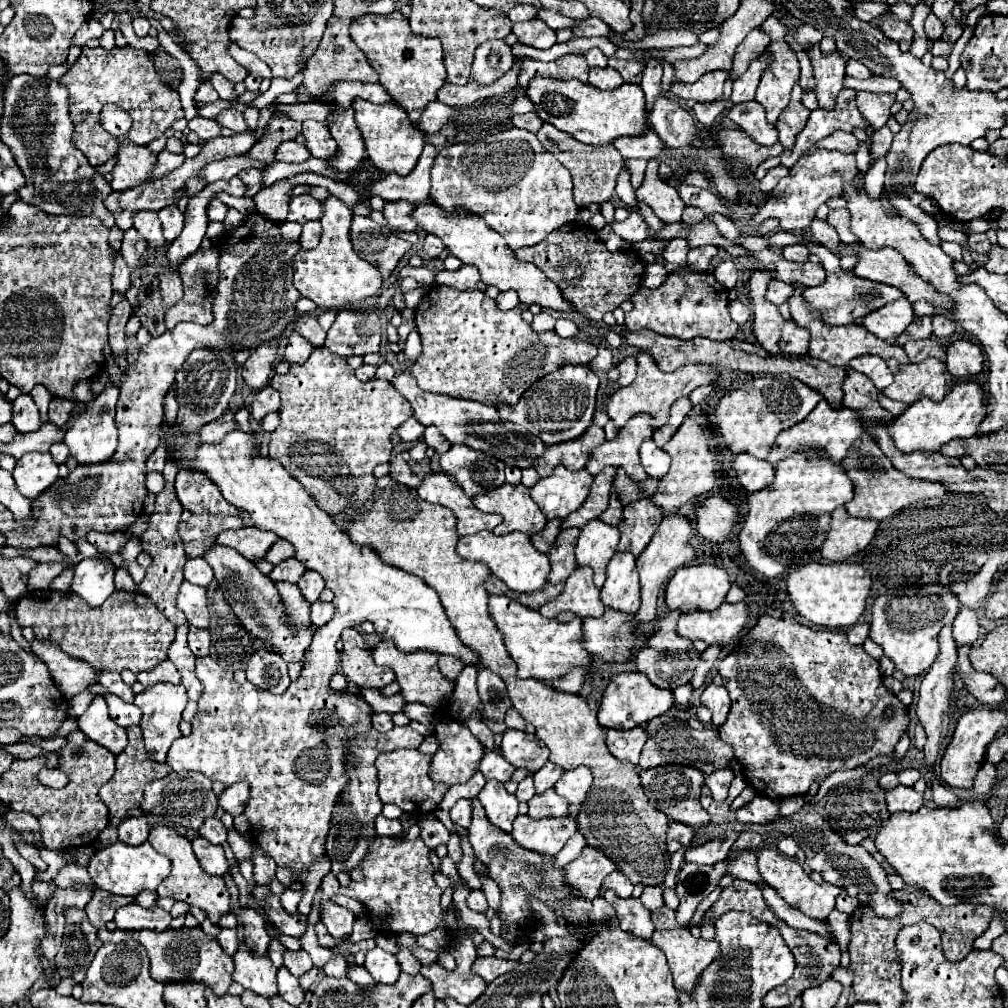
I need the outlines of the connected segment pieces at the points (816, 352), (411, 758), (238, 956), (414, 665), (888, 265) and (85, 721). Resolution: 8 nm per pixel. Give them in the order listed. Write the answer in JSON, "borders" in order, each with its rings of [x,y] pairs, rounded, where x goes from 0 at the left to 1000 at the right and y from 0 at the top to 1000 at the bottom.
{"borders":[[[[789,297],[789,299],[783,299],[783,305],[785,305],[785,314],[787,318],[793,322],[793,324],[799,324],[805,328],[805,338],[803,338],[803,352],[809,354],[809,356],[816,356],[824,362],[830,362],[830,364],[838,364],[844,356],[848,354],[854,354],[854,352],[872,352],[876,356],[890,356],[892,360],[902,360],[902,354],[898,352],[896,344],[892,342],[884,342],[880,338],[874,338],[870,336],[868,332],[862,332],[862,328],[852,322],[852,320],[842,320],[842,322],[822,322],[818,318],[814,318],[813,311],[811,309],[805,309],[803,303],[799,303],[799,299],[795,297]]],[[[394,743],[388,747],[378,747],[372,755],[374,761],[374,771],[376,771],[376,791],[380,797],[392,797],[402,805],[402,797],[408,795],[414,805],[418,807],[428,807],[436,799],[436,791],[441,789],[443,779],[439,777],[430,777],[424,761],[426,761],[428,749],[420,749],[412,743]]],[[[243,934],[231,947],[233,963],[231,971],[243,981],[249,981],[261,989],[275,987],[275,961],[271,959],[267,947],[255,947]]],[[[378,636],[376,640],[372,640],[368,644],[368,650],[374,660],[380,660],[380,662],[386,662],[392,666],[392,672],[394,672],[394,678],[398,682],[398,689],[402,695],[436,701],[447,693],[451,680],[436,668],[434,650],[420,648],[420,646],[418,648],[402,648],[402,646],[396,646],[388,636]]],[[[852,243],[852,247],[848,249],[848,255],[850,255],[850,263],[846,269],[852,275],[890,285],[896,291],[900,291],[900,297],[904,301],[912,297],[920,297],[930,307],[941,307],[945,303],[941,295],[934,295],[906,267],[902,267],[898,257],[884,245],[860,247],[858,243]]],[[[96,689],[90,695],[86,705],[80,711],[76,711],[76,717],[78,717],[78,723],[88,733],[92,733],[94,737],[106,741],[114,749],[120,747],[124,743],[124,739],[126,739],[126,727],[124,727],[122,721],[118,721],[108,711],[108,705],[106,705],[102,689]]]]}

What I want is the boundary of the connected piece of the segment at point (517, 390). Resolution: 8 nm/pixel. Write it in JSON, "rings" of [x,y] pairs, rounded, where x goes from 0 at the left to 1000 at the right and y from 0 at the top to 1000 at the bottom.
{"rings":[[[441,283],[428,285],[418,303],[412,307],[412,320],[418,332],[420,348],[414,360],[406,362],[412,372],[416,384],[420,388],[439,390],[457,396],[473,396],[483,402],[503,400],[511,402],[519,388],[523,388],[531,378],[541,374],[547,368],[553,368],[559,362],[580,362],[590,354],[590,344],[572,334],[555,334],[551,328],[533,330],[525,320],[517,314],[517,305],[499,309],[493,305],[489,297],[485,297],[479,289],[453,289]]]}

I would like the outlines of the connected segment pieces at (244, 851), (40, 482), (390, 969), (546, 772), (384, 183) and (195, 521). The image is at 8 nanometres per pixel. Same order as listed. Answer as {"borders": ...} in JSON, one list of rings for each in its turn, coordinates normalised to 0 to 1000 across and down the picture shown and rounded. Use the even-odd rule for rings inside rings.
{"borders":[[[[227,822],[227,838],[233,838],[233,850],[235,850],[235,854],[241,854],[241,852],[249,854],[251,838],[249,838],[247,832],[241,832],[233,822]]],[[[25,449],[15,461],[13,475],[17,485],[33,495],[57,475],[59,463],[49,449]]],[[[376,939],[368,941],[362,951],[362,961],[374,975],[392,975],[396,969],[396,955],[390,945],[384,945]]],[[[545,755],[545,757],[541,757],[541,761],[529,769],[533,787],[539,787],[539,785],[547,783],[547,781],[549,781],[549,779],[555,775],[555,771],[557,771],[559,767],[561,767],[561,763],[557,763],[557,761],[549,759],[547,755]]],[[[422,142],[420,152],[406,174],[398,176],[398,174],[386,172],[370,182],[366,193],[376,193],[382,199],[406,199],[408,203],[414,203],[426,197],[426,188],[428,188],[426,176],[428,176],[428,166],[432,162],[434,152],[436,148],[432,144]]],[[[189,511],[188,517],[178,519],[178,531],[184,539],[186,553],[199,553],[203,545],[199,541],[211,539],[213,533],[223,525],[237,525],[241,517],[237,513],[223,511]]]]}

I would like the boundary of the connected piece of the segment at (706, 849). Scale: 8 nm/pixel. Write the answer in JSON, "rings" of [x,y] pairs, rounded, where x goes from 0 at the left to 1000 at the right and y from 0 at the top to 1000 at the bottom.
{"rings":[[[721,824],[719,830],[711,830],[695,840],[684,840],[680,844],[680,854],[682,856],[697,856],[697,858],[713,856],[723,848],[731,830],[733,830],[731,824]]]}

